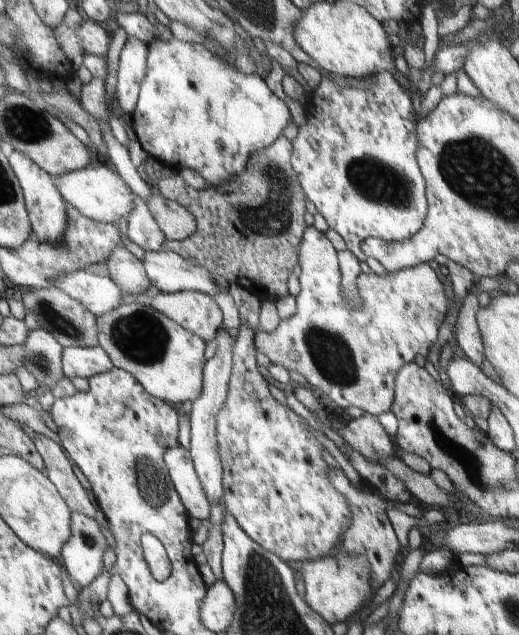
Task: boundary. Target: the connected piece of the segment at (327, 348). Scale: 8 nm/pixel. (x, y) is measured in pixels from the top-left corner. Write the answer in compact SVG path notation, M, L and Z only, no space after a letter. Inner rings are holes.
M309 225L304 231L304 239L302 239L302 245L300 245L300 270L298 271L297 278L300 285L300 292L295 296L295 313L280 321L280 325L276 331L258 332L254 337L254 347L257 351L269 358L269 361L274 364L280 364L285 367L285 371L296 369L298 372L304 375L308 381L309 387L311 387L317 394L321 396L323 400L330 401L333 405L345 407L359 407L368 414L382 415L382 413L388 413L393 411L393 405L395 404L395 389L396 374L400 373L404 364L410 364L412 359L416 355L422 355L426 359L428 353L428 347L436 341L436 333L438 333L438 327L442 323L446 311L448 311L448 305L452 304L453 295L442 293L442 285L436 277L436 273L426 264L419 263L407 268L395 272L388 272L384 275L376 275L370 273L369 275L362 274L359 277L358 285L360 287L361 296L363 297L363 303L360 306L352 306L349 304L341 293L342 288L342 271L340 271L339 251L334 249L334 245L330 243L330 239L326 237L322 231L318 231L316 227Z

